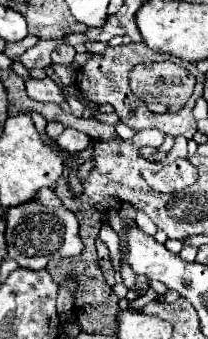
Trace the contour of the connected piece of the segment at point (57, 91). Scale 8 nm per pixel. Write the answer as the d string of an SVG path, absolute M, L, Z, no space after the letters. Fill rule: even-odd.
M43 78L43 80L27 80L25 82L27 88L27 96L31 100L37 102L55 102L55 104L63 104L65 96L61 92L61 88L51 80L51 78Z

